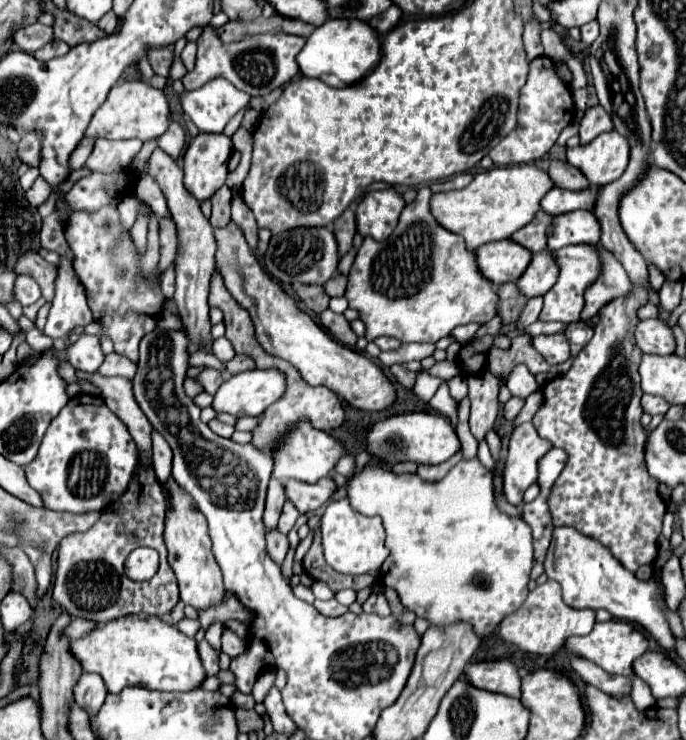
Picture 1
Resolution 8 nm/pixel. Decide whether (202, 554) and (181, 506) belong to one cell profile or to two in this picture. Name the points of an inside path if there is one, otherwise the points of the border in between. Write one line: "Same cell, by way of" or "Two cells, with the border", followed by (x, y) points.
Same cell, by way of (188, 530)

